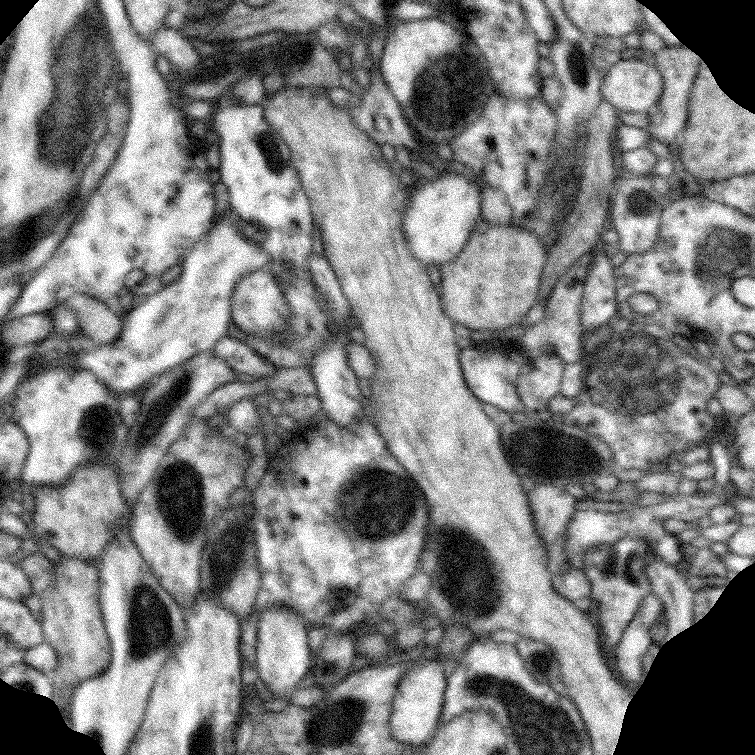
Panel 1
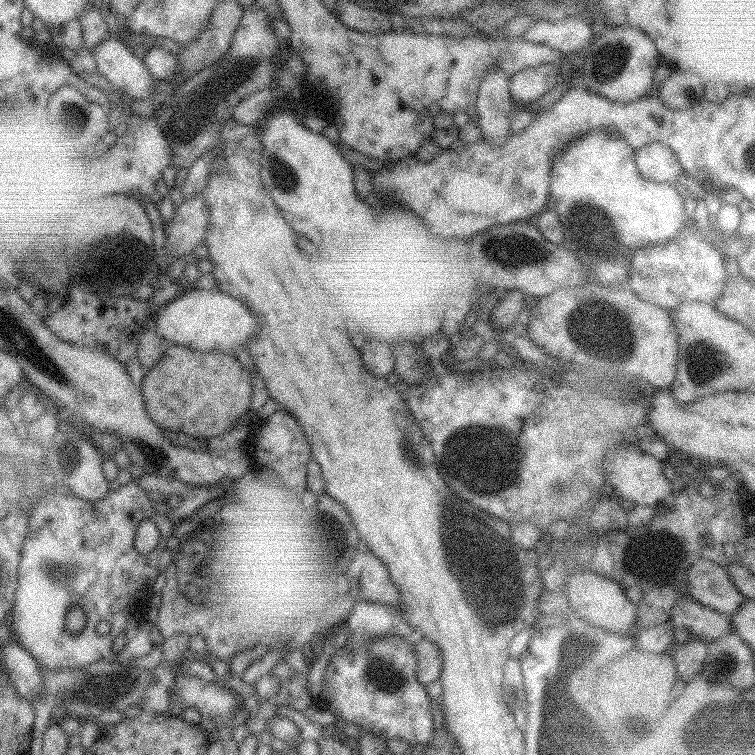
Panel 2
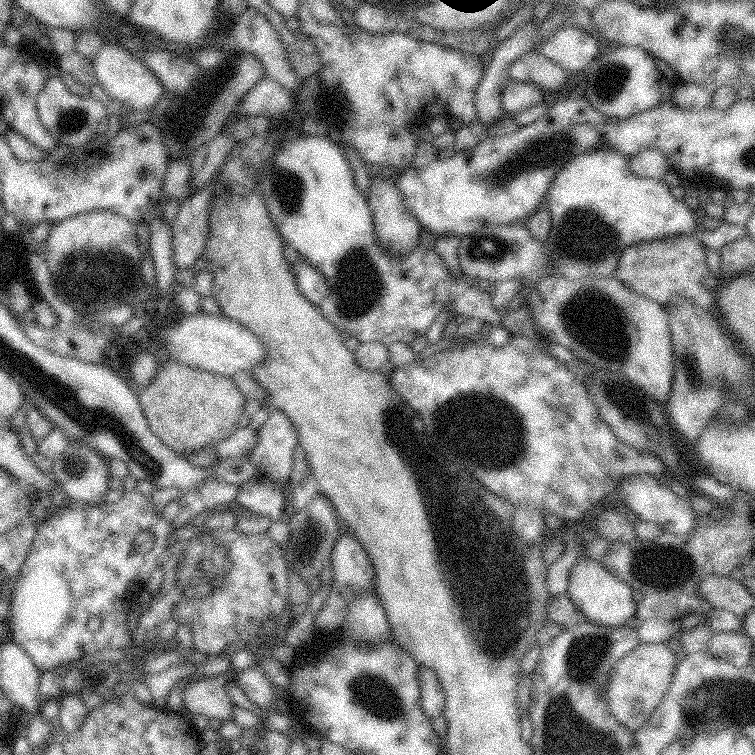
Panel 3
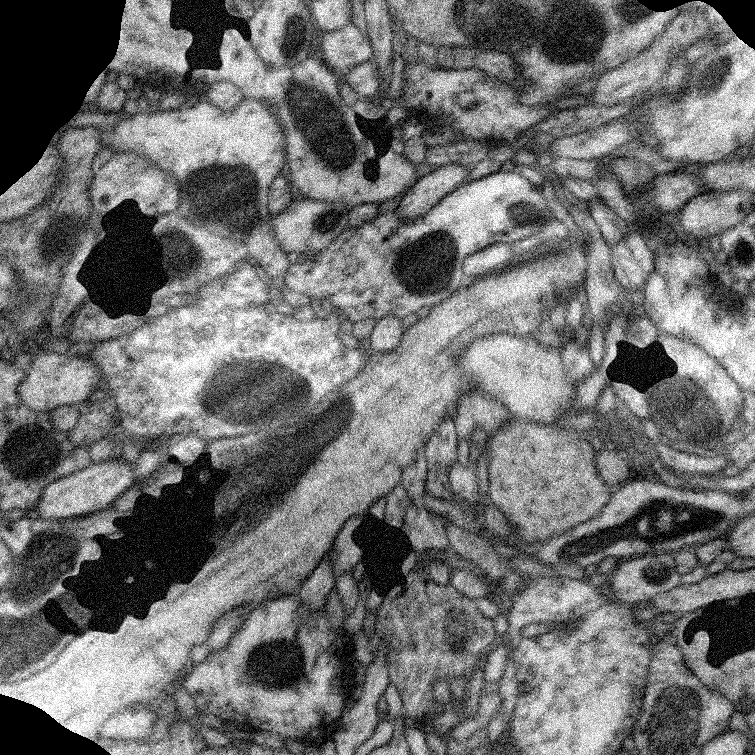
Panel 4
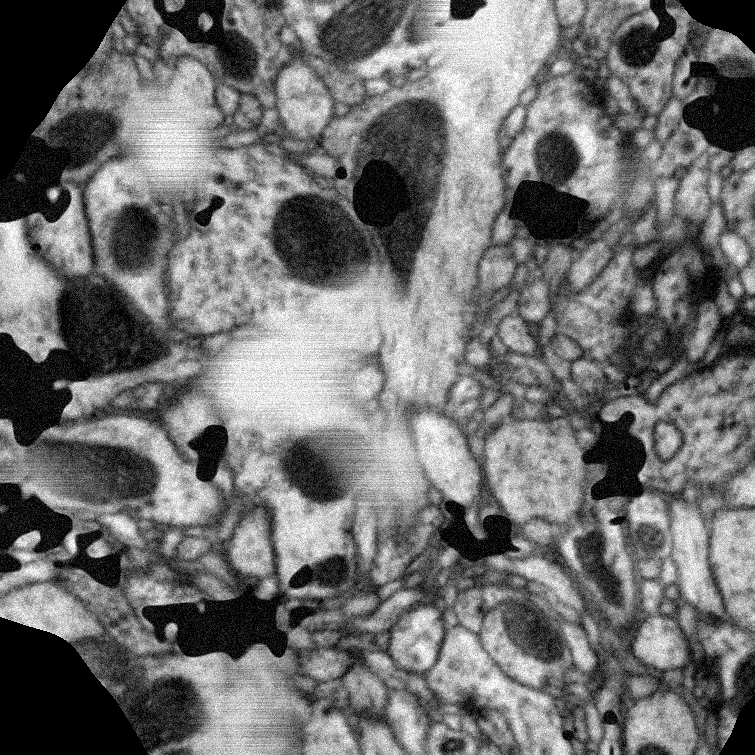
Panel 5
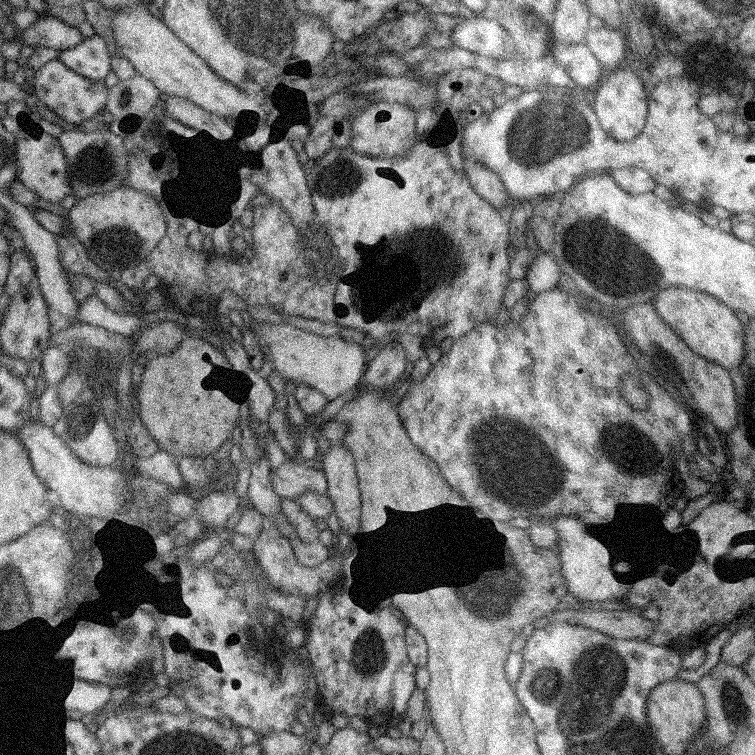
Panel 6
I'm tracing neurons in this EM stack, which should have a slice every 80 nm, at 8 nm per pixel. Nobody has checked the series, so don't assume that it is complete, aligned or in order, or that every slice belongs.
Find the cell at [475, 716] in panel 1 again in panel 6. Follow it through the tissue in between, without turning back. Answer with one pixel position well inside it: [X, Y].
[673, 710]

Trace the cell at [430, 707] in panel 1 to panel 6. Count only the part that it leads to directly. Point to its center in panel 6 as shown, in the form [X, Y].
[595, 565]

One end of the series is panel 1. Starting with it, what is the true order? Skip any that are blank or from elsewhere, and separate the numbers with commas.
1, 2, 3, 4, 5, 6

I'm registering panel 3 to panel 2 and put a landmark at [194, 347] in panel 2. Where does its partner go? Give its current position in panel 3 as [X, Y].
[187, 366]

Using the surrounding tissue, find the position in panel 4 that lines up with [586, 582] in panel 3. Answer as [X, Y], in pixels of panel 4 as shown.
[95, 492]

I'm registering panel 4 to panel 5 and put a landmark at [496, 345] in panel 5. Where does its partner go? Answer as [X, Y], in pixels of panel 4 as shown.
[417, 495]

